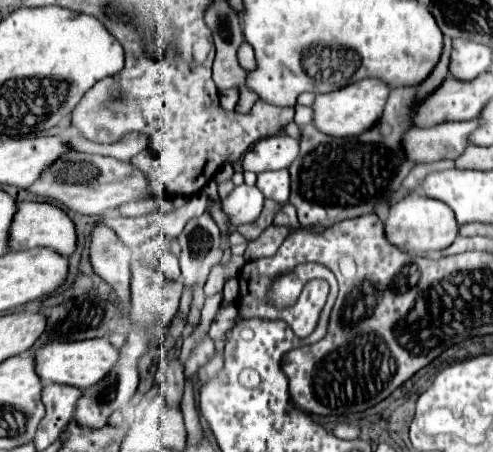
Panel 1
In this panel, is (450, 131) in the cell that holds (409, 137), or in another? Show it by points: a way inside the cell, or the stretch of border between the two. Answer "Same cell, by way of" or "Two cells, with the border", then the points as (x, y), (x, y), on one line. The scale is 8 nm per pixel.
Same cell, by way of (430, 134)

